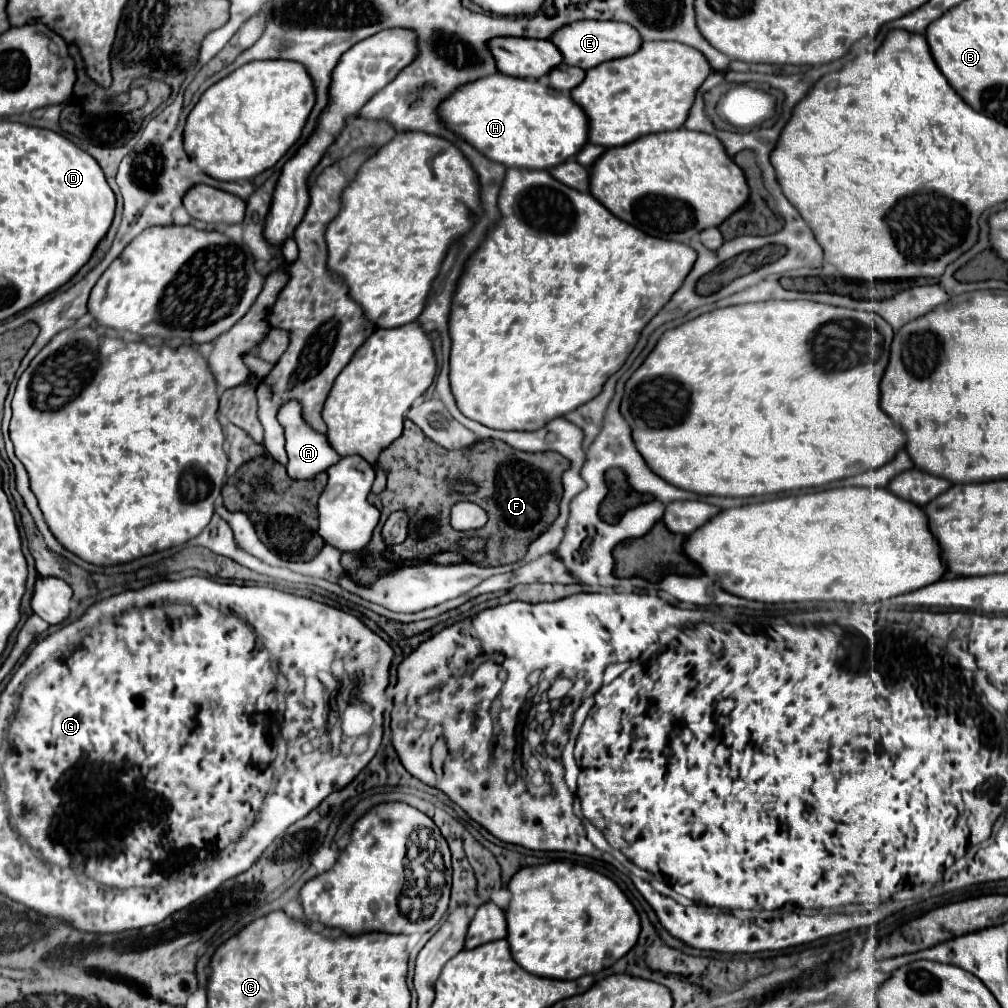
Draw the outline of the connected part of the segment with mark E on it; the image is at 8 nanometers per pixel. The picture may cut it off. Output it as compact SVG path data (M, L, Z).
M582 20L582 22L574 22L570 26L564 26L562 30L558 30L552 36L552 42L560 48L564 62L570 66L578 66L582 70L590 70L602 62L608 60L616 60L616 58L624 58L634 54L640 46L642 46L642 38L638 34L636 28L632 28L630 24L624 22L612 22L612 20Z

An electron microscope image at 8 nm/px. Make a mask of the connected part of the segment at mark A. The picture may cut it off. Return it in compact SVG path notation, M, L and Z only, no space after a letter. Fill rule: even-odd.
M288 400L278 408L278 422L284 428L284 438L286 438L286 452L288 452L288 476L292 480L310 480L320 472L326 472L332 464L336 464L340 460L340 456L336 454L336 450L332 450L326 434L320 434L316 430L312 430L304 418L302 418L302 406L296 400Z

